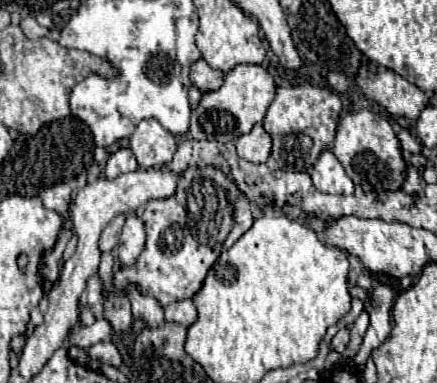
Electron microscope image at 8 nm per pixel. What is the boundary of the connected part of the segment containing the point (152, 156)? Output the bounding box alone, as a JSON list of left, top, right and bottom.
[130,118,178,168]

